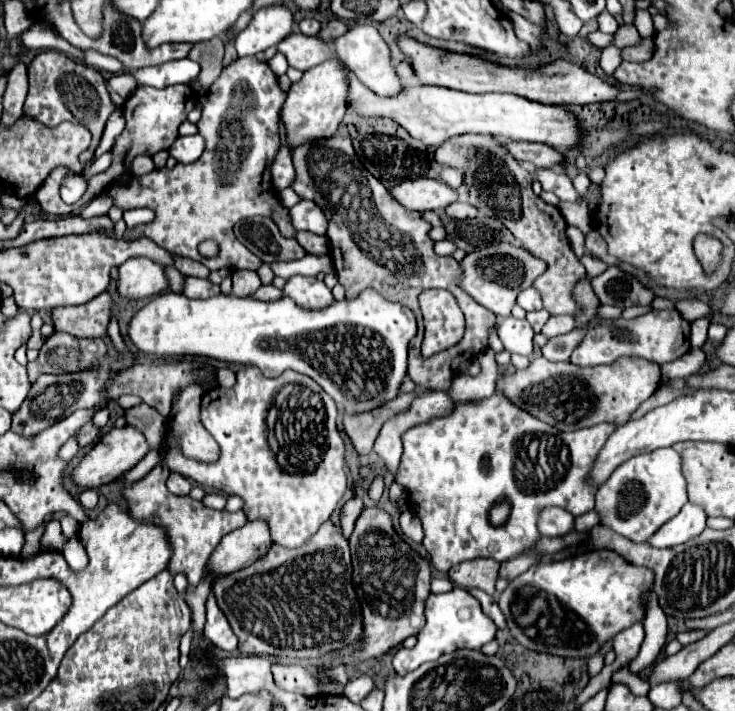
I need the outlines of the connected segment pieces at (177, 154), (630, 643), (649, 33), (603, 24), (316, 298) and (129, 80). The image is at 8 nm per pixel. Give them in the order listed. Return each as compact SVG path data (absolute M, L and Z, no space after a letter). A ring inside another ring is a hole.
M200 134L178 136L178 140L170 148L170 154L182 164L196 162L202 156L202 152L204 152L204 138Z
M636 622L636 624L632 624L630 628L622 630L618 636L614 636L614 652L616 652L616 660L614 660L612 668L618 670L618 668L622 668L626 662L630 662L630 660L638 654L642 640L644 640L642 622Z
M636 10L636 20L634 20L636 30L640 32L642 38L654 38L654 24L652 24L652 16L646 10Z
M602 12L602 14L598 16L598 24L600 24L600 32L604 32L604 34L614 34L614 32L618 30L616 20L614 20L612 14L608 14L608 12Z
M292 276L286 280L282 292L302 308L326 308L334 300L326 284L314 276Z
M131 73L114 74L107 84L124 99L128 98L131 91L137 87L136 80Z

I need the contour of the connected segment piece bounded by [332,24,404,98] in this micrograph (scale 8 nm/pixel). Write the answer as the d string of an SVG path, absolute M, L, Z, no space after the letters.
M356 24L352 28L352 32L348 32L348 38L336 38L332 42L338 58L342 58L342 62L346 64L346 68L356 74L356 78L360 78L360 82L364 82L364 86L368 86L374 94L380 96L388 96L392 98L392 94L400 94L400 90L404 88L404 84L400 82L396 68L392 64L392 54L388 44L384 42L384 38L380 36L380 32L370 26L370 24Z

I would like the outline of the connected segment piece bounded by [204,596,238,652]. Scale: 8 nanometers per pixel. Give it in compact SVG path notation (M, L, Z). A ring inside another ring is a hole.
M208 596L206 600L206 624L204 624L204 636L220 650L232 652L238 648L238 638L232 632L228 620L224 618L222 610L216 606L214 596Z

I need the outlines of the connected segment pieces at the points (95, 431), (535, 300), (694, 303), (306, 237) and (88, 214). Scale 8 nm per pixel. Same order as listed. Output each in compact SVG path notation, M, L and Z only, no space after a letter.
M92 422L84 424L82 430L80 430L80 436L78 436L78 440L80 440L80 448L86 448L86 446L94 444L94 442L98 440L98 434L100 434L100 428L98 428L96 424L92 424Z
M526 288L518 294L518 304L526 310L526 312L532 312L532 310L542 310L542 294L536 290L536 288Z
M685 299L678 301L675 308L680 312L682 317L692 322L701 317L711 316L711 308L704 302L697 299Z
M298 232L296 234L296 240L300 242L300 246L308 252L308 254L314 254L314 256L322 256L322 254L328 254L330 252L330 242L326 236L316 236L312 232Z
M98 196L94 198L90 204L86 204L82 210L80 210L80 216L82 218L92 218L92 216L100 216L100 214L108 214L108 210L112 208L112 198L110 196Z

